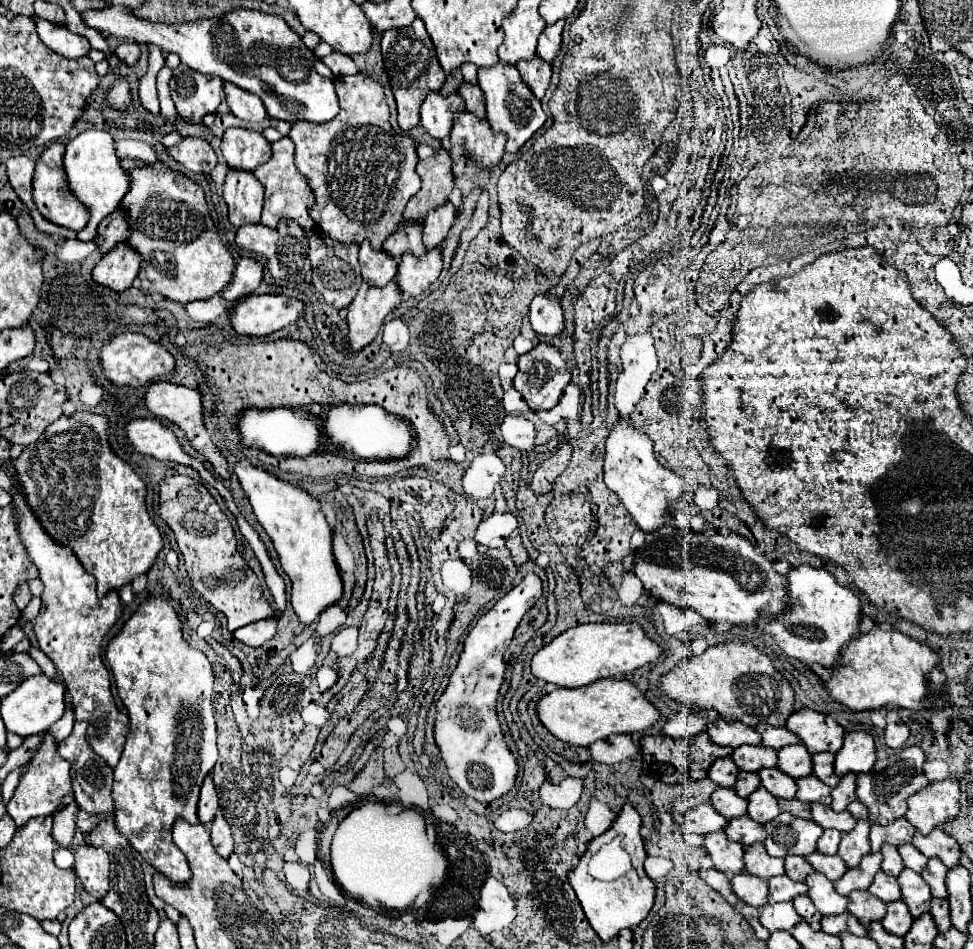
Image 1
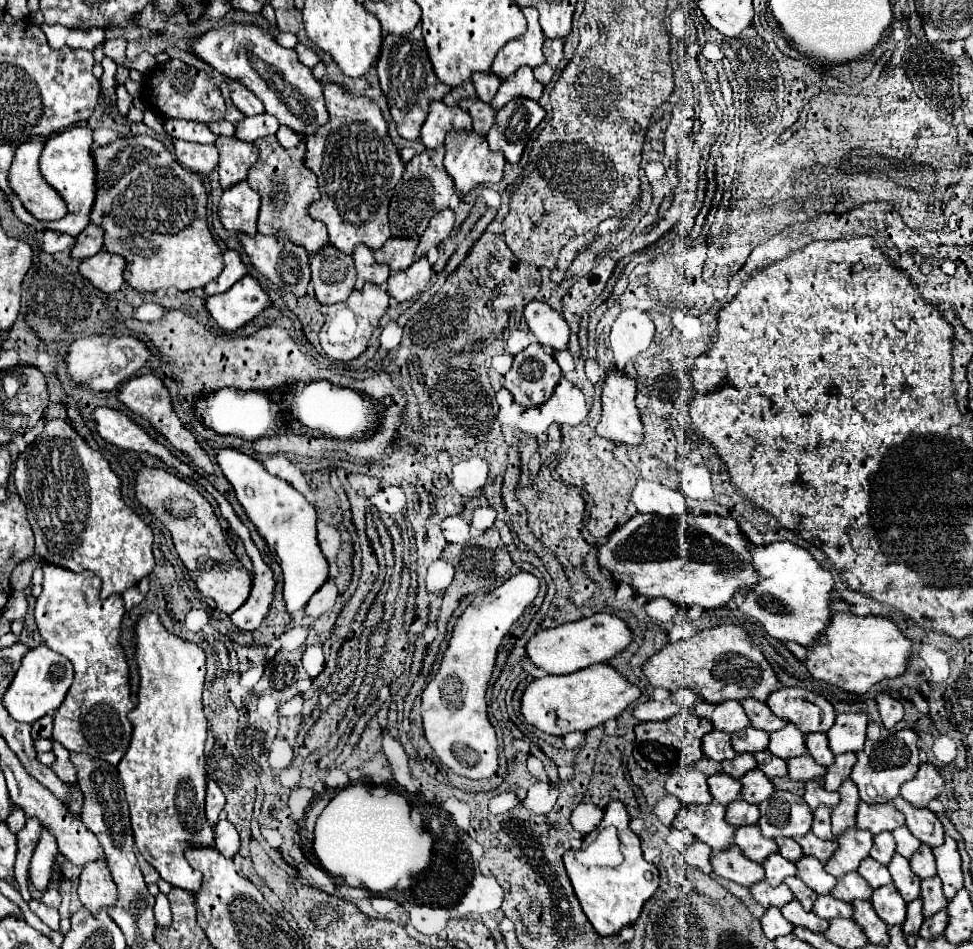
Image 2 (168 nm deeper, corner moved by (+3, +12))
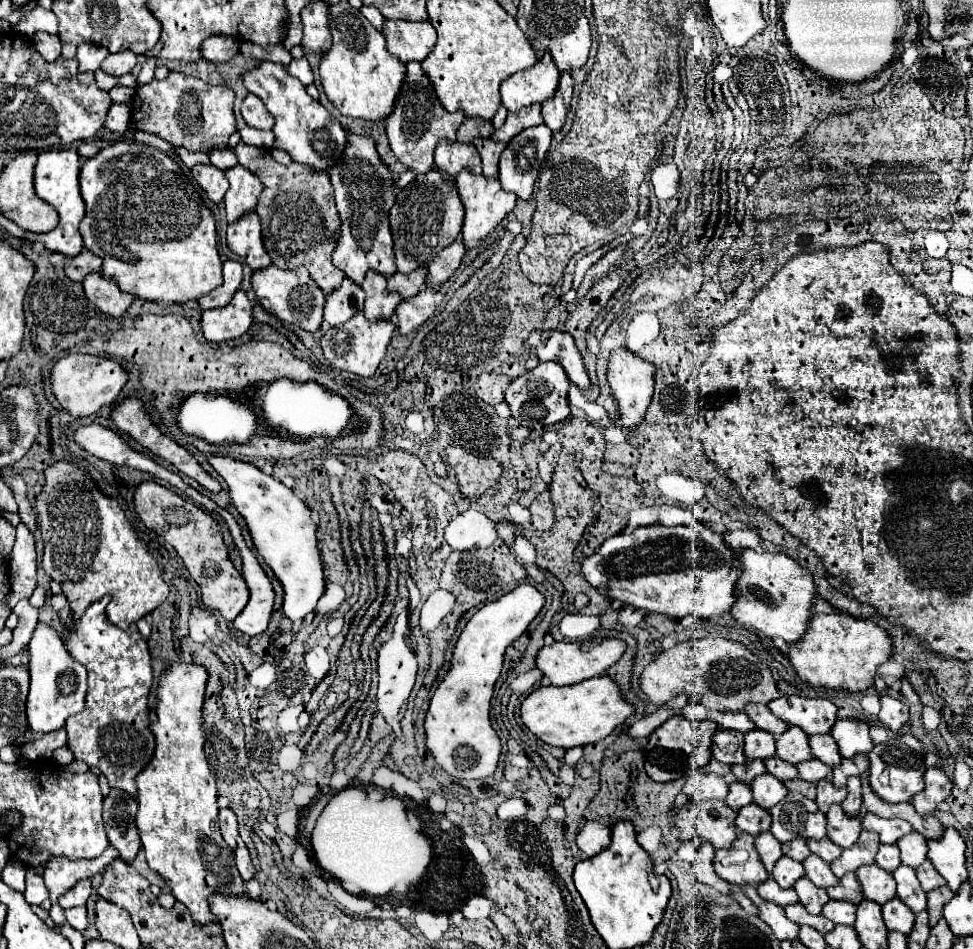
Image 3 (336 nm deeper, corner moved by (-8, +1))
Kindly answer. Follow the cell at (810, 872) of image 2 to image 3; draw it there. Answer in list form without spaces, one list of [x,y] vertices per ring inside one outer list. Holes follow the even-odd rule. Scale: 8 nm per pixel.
[[[815,854],[807,856],[805,862],[803,862],[803,866],[805,866],[805,876],[807,876],[811,882],[815,882],[815,886],[819,886],[819,888],[837,886],[839,878],[835,878],[835,874],[831,872],[829,864],[823,862],[821,858],[817,858]]]

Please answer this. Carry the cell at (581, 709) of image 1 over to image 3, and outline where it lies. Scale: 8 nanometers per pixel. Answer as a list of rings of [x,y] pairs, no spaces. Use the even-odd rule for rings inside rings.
[[[597,676],[565,688],[541,686],[521,704],[523,724],[545,744],[559,748],[587,746],[599,742],[607,738],[613,728],[623,724],[631,714],[635,714],[635,706],[623,698],[619,686],[609,676]]]

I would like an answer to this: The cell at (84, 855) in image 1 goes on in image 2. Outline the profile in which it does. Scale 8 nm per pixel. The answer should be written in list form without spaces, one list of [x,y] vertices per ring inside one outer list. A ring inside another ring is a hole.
[[[92,863],[90,867],[82,869],[78,897],[92,915],[96,915],[102,909],[114,907],[114,903],[118,901],[118,891],[104,863]]]

